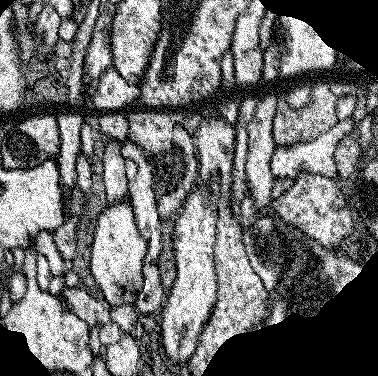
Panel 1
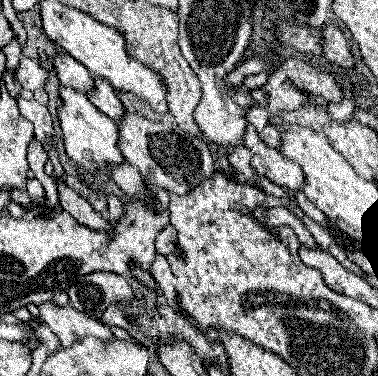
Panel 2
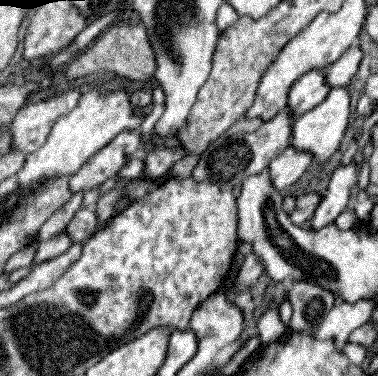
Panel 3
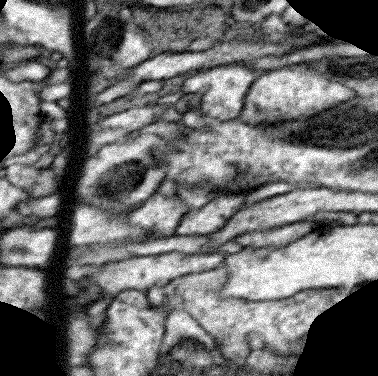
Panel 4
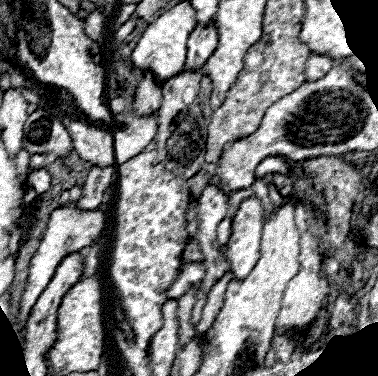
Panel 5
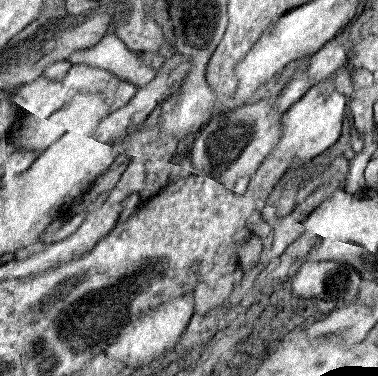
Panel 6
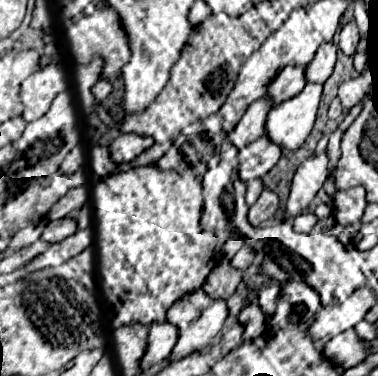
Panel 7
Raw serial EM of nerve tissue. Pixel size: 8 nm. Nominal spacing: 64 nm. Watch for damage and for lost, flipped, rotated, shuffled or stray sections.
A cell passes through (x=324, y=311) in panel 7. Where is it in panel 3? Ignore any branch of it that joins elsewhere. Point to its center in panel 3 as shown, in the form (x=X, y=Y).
(x=345, y=320)

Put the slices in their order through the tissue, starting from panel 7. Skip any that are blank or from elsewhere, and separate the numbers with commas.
7, 3, 5, 2, 6, 1, 4

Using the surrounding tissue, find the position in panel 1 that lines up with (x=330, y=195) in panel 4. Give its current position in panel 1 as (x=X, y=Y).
(x=248, y=16)

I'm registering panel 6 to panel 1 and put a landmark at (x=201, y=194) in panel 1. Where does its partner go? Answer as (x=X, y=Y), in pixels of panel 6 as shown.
(x=220, y=104)

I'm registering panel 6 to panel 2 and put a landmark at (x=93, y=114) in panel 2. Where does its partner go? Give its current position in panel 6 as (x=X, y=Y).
(x=313, y=95)

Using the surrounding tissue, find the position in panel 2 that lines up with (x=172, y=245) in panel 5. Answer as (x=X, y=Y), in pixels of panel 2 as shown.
(x=254, y=232)

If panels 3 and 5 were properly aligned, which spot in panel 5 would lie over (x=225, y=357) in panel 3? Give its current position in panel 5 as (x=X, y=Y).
(x=37, y=233)

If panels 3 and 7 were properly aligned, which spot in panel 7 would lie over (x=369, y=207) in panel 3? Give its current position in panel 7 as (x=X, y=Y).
(x=335, y=209)

